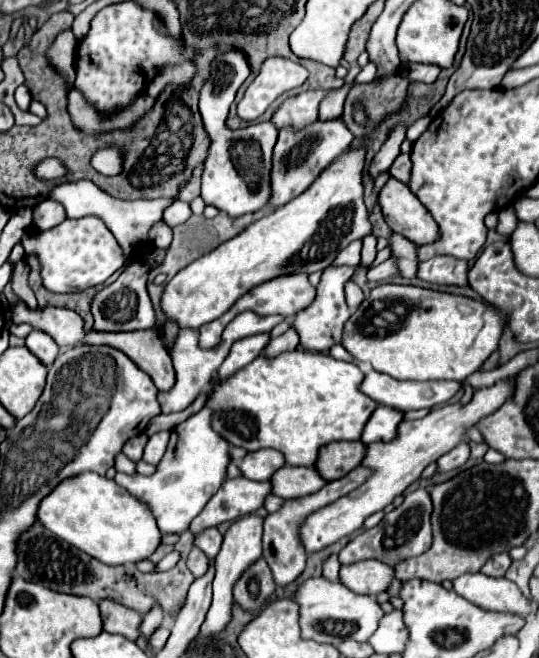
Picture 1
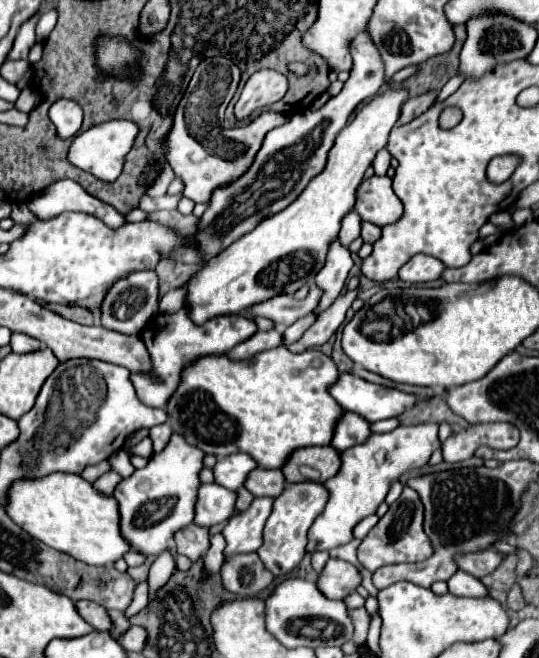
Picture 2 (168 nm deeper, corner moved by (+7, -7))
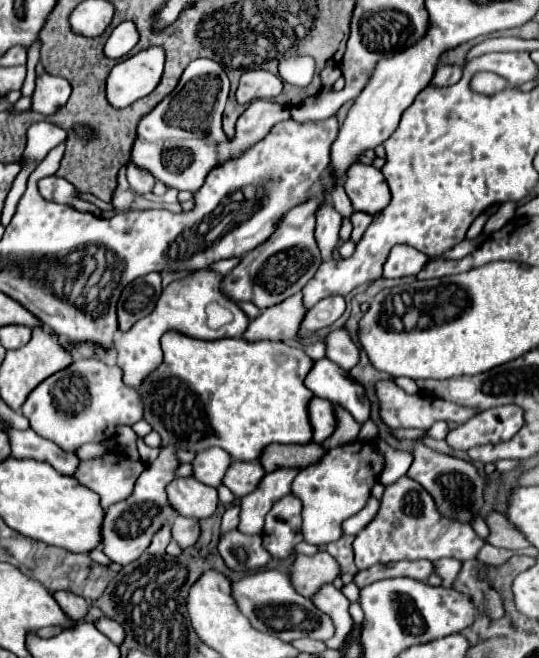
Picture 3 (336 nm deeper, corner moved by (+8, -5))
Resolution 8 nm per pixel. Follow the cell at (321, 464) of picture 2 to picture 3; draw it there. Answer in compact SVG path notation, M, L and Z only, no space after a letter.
M307 443L307 445L269 445L259 463L263 463L263 469L267 473L291 467L291 469L305 469L309 465L315 465L321 457L325 455L323 447L317 443Z

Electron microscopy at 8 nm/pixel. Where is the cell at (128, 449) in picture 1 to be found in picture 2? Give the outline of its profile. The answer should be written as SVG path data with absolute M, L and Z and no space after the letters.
M150 437L142 439L136 447L128 449L128 453L136 453L136 455L140 455L140 457L150 457L150 455L152 455L152 439L150 439Z

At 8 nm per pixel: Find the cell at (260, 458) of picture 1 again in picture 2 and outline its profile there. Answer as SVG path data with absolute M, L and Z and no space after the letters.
M232 453L228 457L218 459L218 463L214 465L212 473L214 473L214 481L230 491L236 491L244 485L246 475L256 467L256 463L252 461L252 457L244 455L244 453Z

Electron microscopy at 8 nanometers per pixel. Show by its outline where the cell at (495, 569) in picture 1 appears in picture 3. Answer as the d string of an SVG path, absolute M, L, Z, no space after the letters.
M405 475L397 483L385 487L379 515L355 537L353 551L355 565L361 571L377 563L393 563L403 559L437 561L443 557L453 557L459 561L469 561L477 557L479 549L483 547L481 543L485 545L485 541L477 537L471 525L463 525L459 521L441 517L439 511L435 509L435 501L431 499L431 495L423 491L419 483L415 483Z

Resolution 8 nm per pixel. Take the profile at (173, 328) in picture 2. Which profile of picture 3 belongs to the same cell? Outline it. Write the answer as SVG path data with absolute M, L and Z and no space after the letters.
M201 269L189 273L181 281L173 281L169 287L163 289L155 309L151 315L139 319L127 333L117 335L115 351L117 351L117 365L123 369L123 383L139 389L143 385L145 375L155 371L159 363L163 363L161 351L161 337L167 331L179 331L187 337L215 341L223 337L241 337L249 325L247 315L219 291L221 277L213 271Z

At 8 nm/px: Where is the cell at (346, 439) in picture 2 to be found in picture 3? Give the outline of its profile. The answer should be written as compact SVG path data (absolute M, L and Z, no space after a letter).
M315 397L309 403L309 417L313 425L313 441L321 445L329 439L331 431L335 431L335 407L329 401Z

